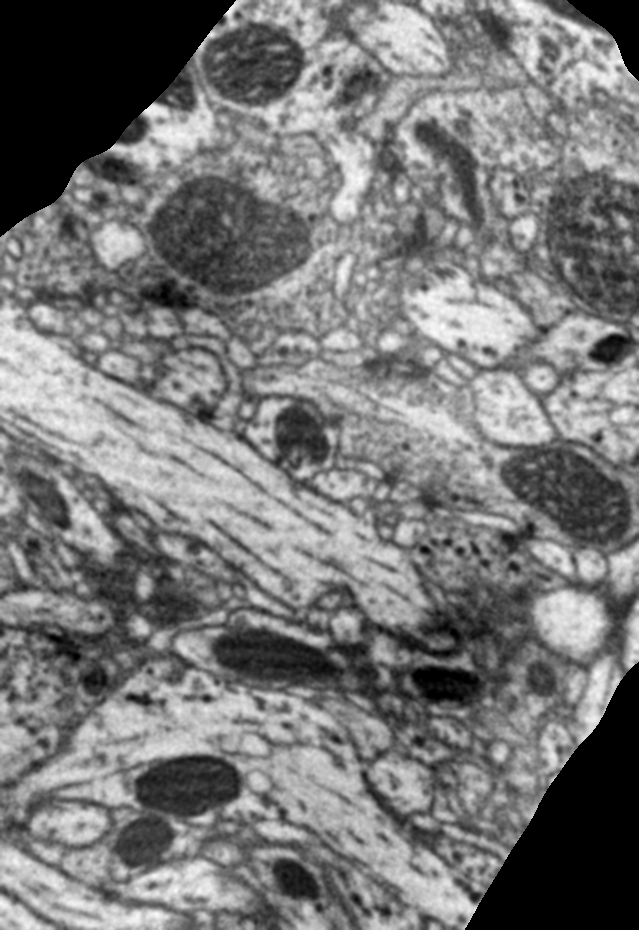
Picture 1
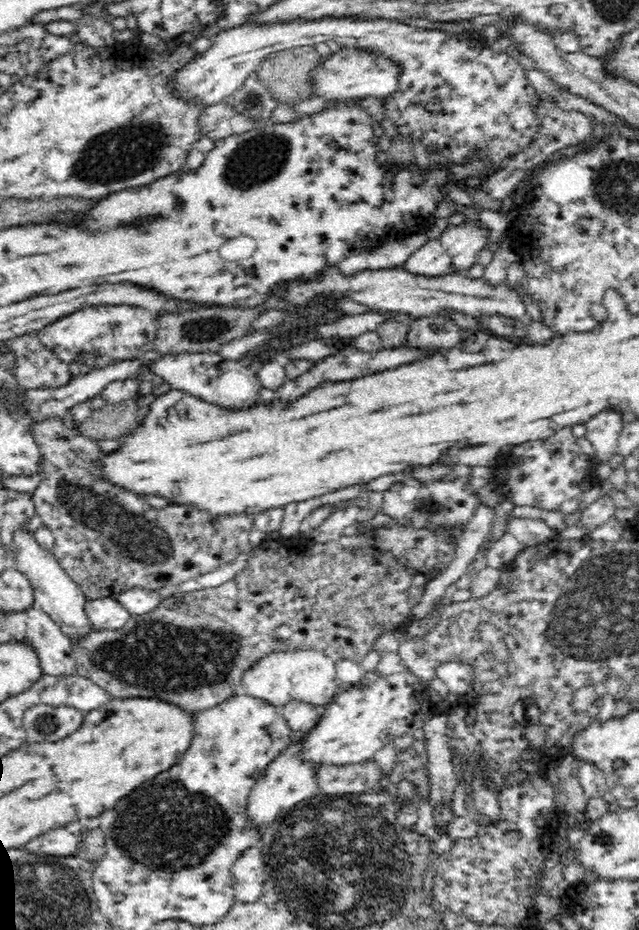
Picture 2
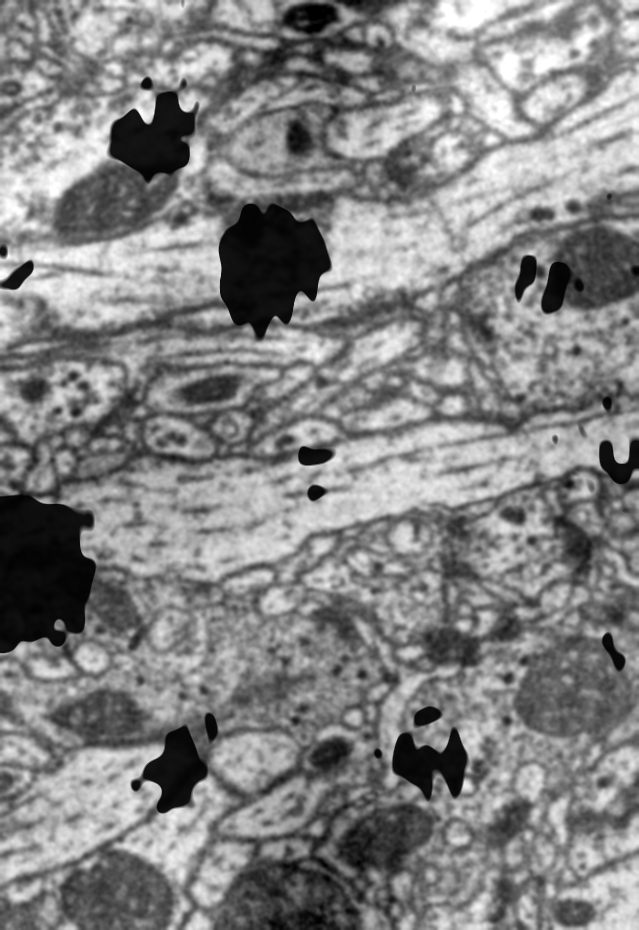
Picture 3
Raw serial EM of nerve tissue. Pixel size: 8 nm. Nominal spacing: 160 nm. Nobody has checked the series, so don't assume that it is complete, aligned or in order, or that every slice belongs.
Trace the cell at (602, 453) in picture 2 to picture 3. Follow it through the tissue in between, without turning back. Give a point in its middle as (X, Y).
(582, 486)

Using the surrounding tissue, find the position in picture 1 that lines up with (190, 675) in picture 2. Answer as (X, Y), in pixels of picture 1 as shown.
(584, 476)

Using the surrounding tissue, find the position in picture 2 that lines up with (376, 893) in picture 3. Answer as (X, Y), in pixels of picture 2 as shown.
(423, 826)

